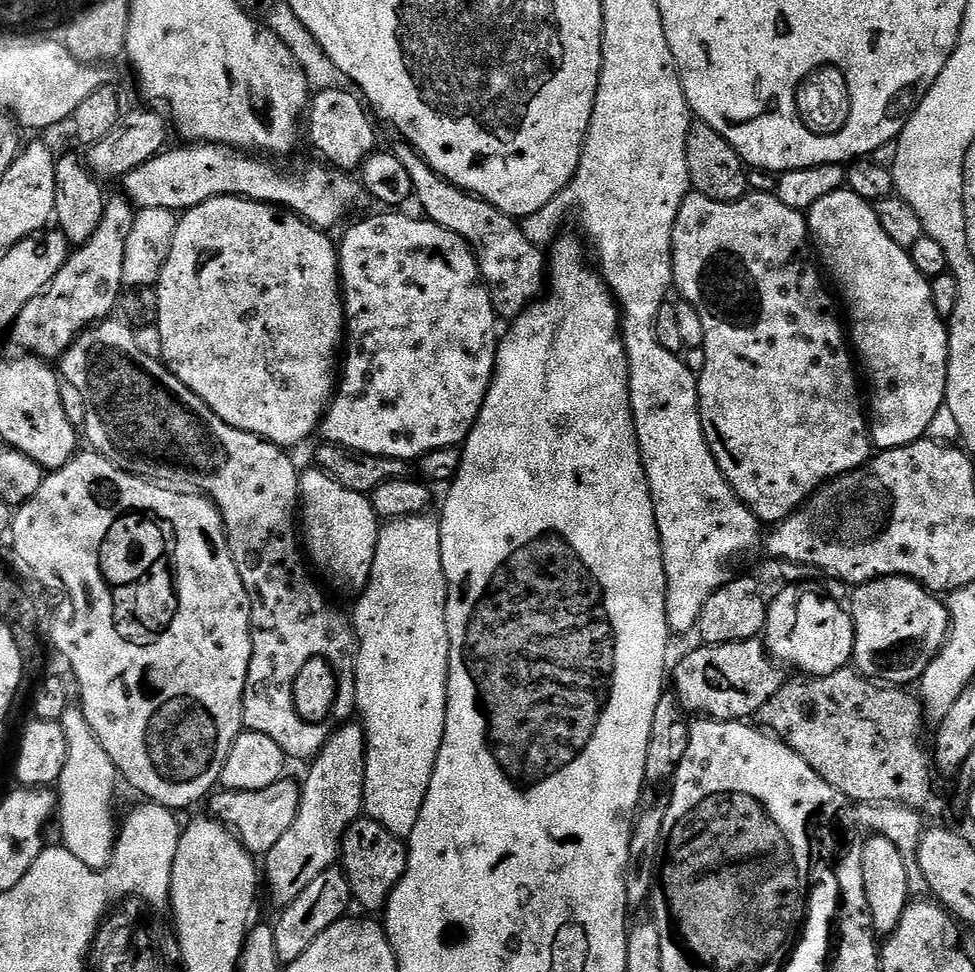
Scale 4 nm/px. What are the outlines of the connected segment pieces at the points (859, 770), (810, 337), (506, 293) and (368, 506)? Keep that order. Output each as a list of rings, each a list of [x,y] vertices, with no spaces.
[[[852,666],[842,668],[834,674],[826,674],[825,676],[801,675],[798,679],[800,680],[789,679],[778,690],[778,694],[774,694],[774,698],[770,698],[770,702],[766,702],[766,706],[760,708],[758,713],[759,727],[771,732],[773,736],[777,736],[786,746],[790,746],[790,750],[794,750],[794,754],[798,754],[798,758],[802,758],[806,762],[806,766],[810,766],[810,770],[814,770],[814,774],[818,774],[826,782],[830,782],[830,786],[834,786],[834,790],[846,794],[846,798],[857,805],[905,804],[907,808],[917,810],[925,810],[924,808],[929,808],[932,812],[939,810],[940,800],[936,797],[936,784],[932,781],[934,761],[926,740],[924,744],[924,728],[926,729],[924,705],[913,693],[911,696],[908,690],[903,687],[885,686],[883,683],[870,680],[868,677],[860,675]]]
[[[695,190],[689,191],[688,197],[684,199],[682,206],[678,210],[678,218],[674,222],[674,230],[672,231],[672,282],[675,291],[680,291],[681,294],[684,295],[681,297],[683,297],[690,306],[694,306],[694,310],[698,310],[698,315],[702,317],[702,330],[706,330],[706,338],[704,339],[704,347],[702,349],[702,355],[704,355],[704,369],[699,369],[698,372],[698,383],[700,385],[700,417],[702,418],[704,437],[708,443],[708,449],[712,452],[712,457],[718,462],[722,474],[730,482],[730,486],[736,491],[738,498],[754,513],[757,520],[768,526],[775,526],[779,524],[780,521],[785,520],[791,512],[801,507],[804,501],[807,500],[813,492],[817,492],[821,486],[827,484],[829,480],[835,480],[838,476],[845,476],[846,473],[852,472],[854,469],[867,464],[874,452],[874,445],[870,435],[870,420],[866,415],[865,405],[864,408],[860,405],[860,392],[856,389],[856,372],[858,376],[858,368],[854,363],[853,353],[850,351],[850,340],[846,335],[846,328],[842,323],[841,317],[839,320],[839,318],[832,313],[832,296],[824,289],[825,277],[822,275],[817,261],[815,259],[812,261],[811,258],[808,257],[807,248],[810,248],[810,237],[808,235],[808,221],[805,213],[794,210],[790,206],[786,206],[771,191],[756,192],[756,190],[752,190],[749,191],[748,195],[743,196],[741,200],[735,200],[729,204],[706,198],[703,194]]]
[[[400,142],[397,145],[394,148],[396,157],[410,173],[412,195],[424,211],[421,213],[468,243],[476,255],[480,277],[488,285],[497,317],[511,322],[521,316],[541,295],[546,284],[546,256],[540,253],[543,252],[541,245],[530,242],[523,227],[513,217],[502,214],[502,210],[490,206],[471,192],[464,192],[449,180],[443,180],[408,144]]]
[[[309,468],[309,472],[300,472],[302,540],[307,555],[314,568],[316,563],[315,571],[329,576],[334,587],[359,594],[368,585],[372,573],[382,521],[365,493],[346,490],[346,486],[334,482],[334,478],[319,468]]]

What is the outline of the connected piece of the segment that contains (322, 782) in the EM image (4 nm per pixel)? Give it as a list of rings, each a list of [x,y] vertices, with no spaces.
[[[349,722],[343,724],[326,741],[320,753],[311,761],[312,769],[309,770],[308,777],[302,780],[298,814],[294,822],[290,822],[290,830],[282,834],[282,839],[266,853],[262,860],[262,880],[263,883],[264,880],[268,883],[268,896],[277,904],[277,909],[289,908],[294,898],[298,898],[298,894],[302,894],[302,890],[306,890],[306,886],[310,886],[310,882],[318,878],[318,874],[322,874],[337,863],[340,839],[354,821],[361,819],[364,812],[364,771],[367,753],[368,740],[364,736],[363,723]]]

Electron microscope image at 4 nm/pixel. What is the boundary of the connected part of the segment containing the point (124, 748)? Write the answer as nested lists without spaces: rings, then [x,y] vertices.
[[[83,452],[56,472],[48,472],[42,486],[38,486],[38,494],[15,509],[10,541],[17,558],[36,575],[37,582],[52,592],[60,592],[60,605],[52,620],[52,644],[68,659],[76,675],[75,687],[81,694],[79,707],[86,714],[86,722],[90,722],[90,730],[102,742],[102,750],[110,754],[123,783],[125,780],[134,791],[141,792],[145,801],[181,810],[198,803],[220,784],[227,755],[244,728],[244,687],[252,653],[252,603],[232,557],[224,520],[208,497],[133,476],[97,452]]]

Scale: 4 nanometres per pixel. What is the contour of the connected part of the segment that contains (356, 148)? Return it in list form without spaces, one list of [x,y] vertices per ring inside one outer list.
[[[324,88],[309,99],[306,109],[306,140],[325,156],[321,157],[331,167],[349,174],[355,173],[364,159],[378,148],[373,117],[365,101],[355,91],[352,92],[344,88]]]

